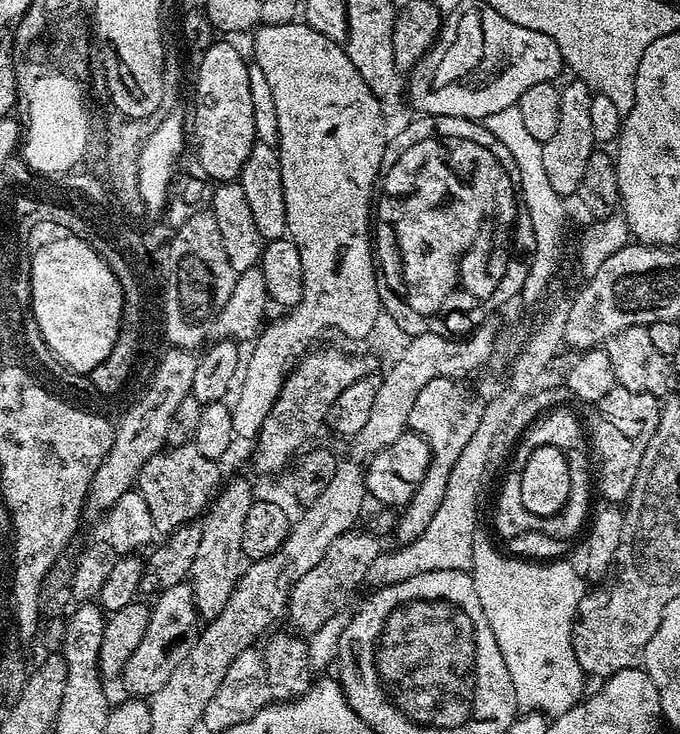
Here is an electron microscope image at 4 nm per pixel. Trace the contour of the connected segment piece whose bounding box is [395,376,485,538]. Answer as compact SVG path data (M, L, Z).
M455 376L433 378L431 382L426 382L426 386L422 386L422 391L414 400L414 410L410 410L408 426L430 446L432 461L426 478L422 478L414 498L399 513L395 528L397 537L408 535L408 538L415 538L420 535L421 529L430 524L443 500L443 495L446 494L447 482L450 481L451 471L454 470L459 455L473 437L474 430L478 430L478 422L482 422L485 401L479 400L472 393L471 386L464 383L468 382Z

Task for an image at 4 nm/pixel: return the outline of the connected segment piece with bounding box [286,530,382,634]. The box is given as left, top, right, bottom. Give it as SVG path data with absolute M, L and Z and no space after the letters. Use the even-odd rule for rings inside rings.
M360 531L343 532L341 536L334 538L334 542L330 542L330 550L322 554L322 562L318 562L314 570L298 578L286 609L286 620L293 624L291 627L297 633L312 633L324 622L329 621L334 614L345 611L346 604L344 603L355 594L356 587L364 584L366 570L382 553L382 546L380 546L381 541L372 532Z

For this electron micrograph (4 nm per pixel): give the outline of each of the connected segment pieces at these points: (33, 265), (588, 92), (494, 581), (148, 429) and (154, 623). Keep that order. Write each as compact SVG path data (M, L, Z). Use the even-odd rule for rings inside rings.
M70 241L51 245L39 255L30 256L30 307L33 318L37 320L38 329L52 355L61 365L73 368L72 372L76 374L88 374L110 354L119 336L120 316L123 313L123 290L120 289L114 269L87 251L88 248L83 248L83 245Z
M572 78L568 85L560 88L562 102L558 130L542 144L542 167L546 169L550 183L562 198L575 197L580 190L582 174L586 174L586 158L597 147L593 121L590 119L590 106L594 92L583 78Z
M480 526L473 536L473 566L470 575L474 590L478 590L478 602L482 602L486 622L490 622L494 638L498 638L498 650L502 650L502 658L506 658L506 670L510 670L510 682L514 682L517 705L524 712L542 712L549 718L566 714L566 710L580 703L585 695L586 677L578 666L578 658L574 658L572 645L572 624L586 591L586 580L581 569L564 560L556 560L553 564L531 564L528 560L503 556L492 545L493 537L490 532L488 537L484 526Z
M174 348L167 355L164 364L160 366L159 375L156 375L150 385L147 399L123 420L123 428L119 434L114 434L115 441L110 446L110 454L106 454L102 466L98 468L98 474L94 474L94 482L90 484L86 505L89 517L91 515L96 516L95 518L103 517L105 512L112 509L114 502L122 498L122 494L133 491L142 466L146 466L146 462L150 462L154 454L164 451L168 444L170 418L174 410L178 410L182 398L186 398L192 391L197 359L197 353L186 348Z
M191 583L170 586L170 590L159 593L151 601L150 623L146 626L146 634L134 654L130 654L130 662L126 662L122 683L129 697L150 698L174 674L174 670L182 663L182 658L190 654L190 646L200 636L202 621L192 593Z

